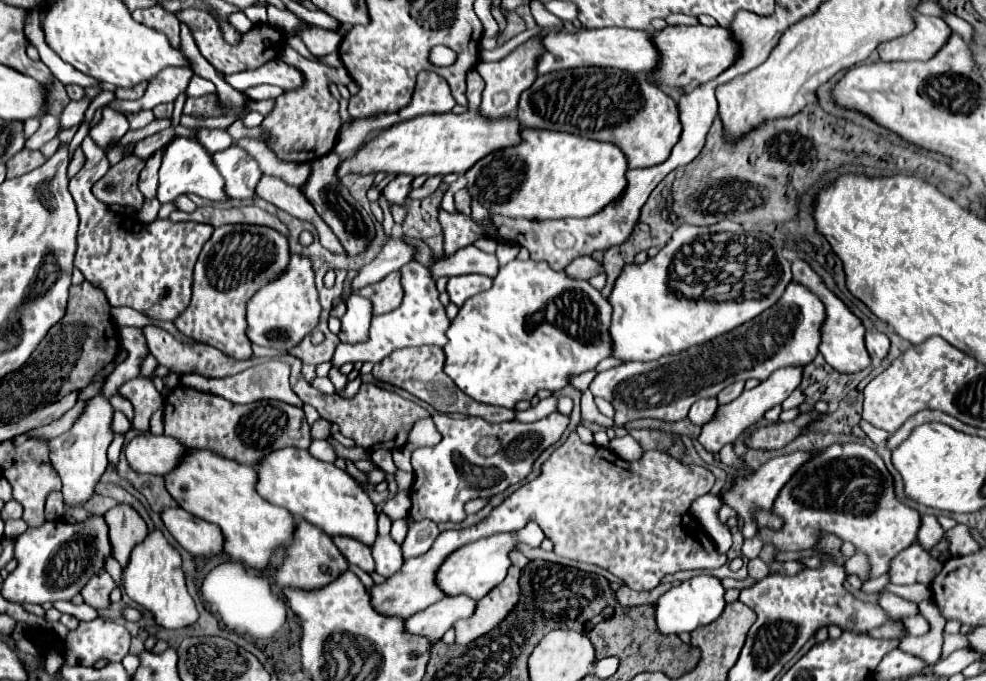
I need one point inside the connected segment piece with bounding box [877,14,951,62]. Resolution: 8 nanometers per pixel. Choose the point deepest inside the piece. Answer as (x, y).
(930, 33)

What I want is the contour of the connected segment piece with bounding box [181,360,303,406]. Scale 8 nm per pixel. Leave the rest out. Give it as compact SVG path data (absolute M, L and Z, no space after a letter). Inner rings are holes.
M269 360L263 364L257 364L253 368L247 368L235 376L227 376L227 378L207 378L201 374L183 374L181 376L181 384L203 390L203 392L211 392L211 394L219 394L235 404L247 404L247 402L255 402L255 400L263 400L263 398L273 398L273 400L283 400L287 404L295 404L295 406L303 406L303 402L299 400L299 396L291 390L290 386L290 366L281 360Z

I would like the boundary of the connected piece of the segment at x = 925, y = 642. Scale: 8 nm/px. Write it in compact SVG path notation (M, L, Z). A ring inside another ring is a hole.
M929 599L924 600L918 604L919 612L922 616L925 616L925 620L929 622L929 631L925 636L919 636L919 638L913 638L913 636L907 636L901 640L899 648L905 648L909 650L911 654L917 654L919 658L923 658L927 664L933 664L939 660L941 656L941 644L943 644L943 626L945 626L945 620L943 616L939 614L939 609L935 606L935 603Z

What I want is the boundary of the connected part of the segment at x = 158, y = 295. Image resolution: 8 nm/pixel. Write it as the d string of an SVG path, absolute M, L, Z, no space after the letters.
M89 136L81 142L81 150L85 154L85 166L69 180L69 192L79 214L75 266L83 272L85 280L105 292L111 306L129 306L151 320L173 322L189 306L193 266L215 228L209 224L169 220L145 224L127 214L109 212L107 206L91 194L91 186L111 164Z

